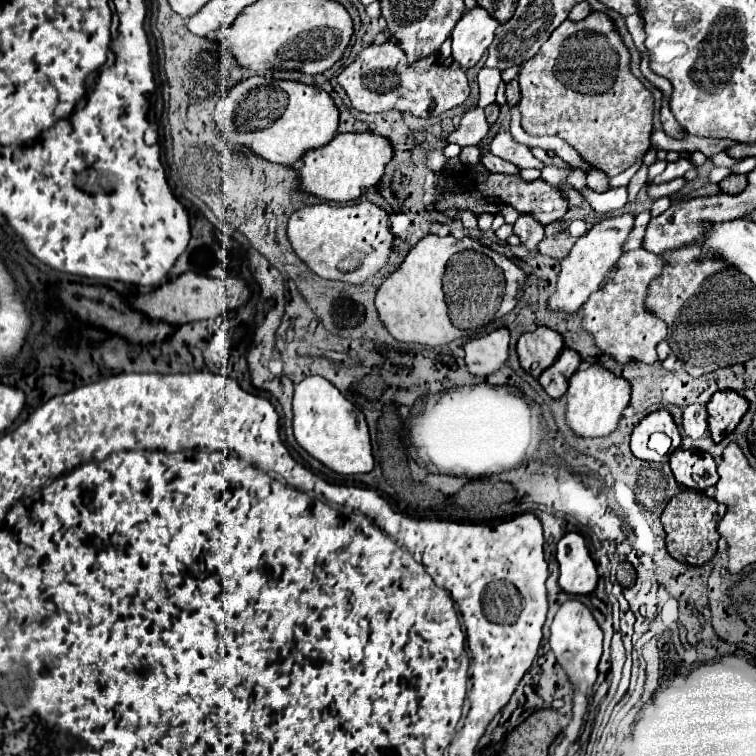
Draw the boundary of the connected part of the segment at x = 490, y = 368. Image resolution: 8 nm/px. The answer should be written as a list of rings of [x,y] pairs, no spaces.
[[[498,328],[482,338],[472,338],[464,346],[464,360],[472,374],[488,376],[500,370],[508,360],[508,344],[510,332],[508,328]]]

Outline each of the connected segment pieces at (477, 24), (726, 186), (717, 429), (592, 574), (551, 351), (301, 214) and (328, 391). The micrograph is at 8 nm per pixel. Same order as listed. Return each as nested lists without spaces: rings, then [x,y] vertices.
[[[480,6],[468,10],[452,30],[452,56],[466,70],[474,66],[494,40],[494,30],[500,26],[498,20],[490,18]]]
[[[734,174],[719,182],[721,192],[735,195],[742,192],[747,186],[747,175]]]
[[[716,392],[708,402],[708,426],[714,442],[720,442],[726,434],[730,434],[742,416],[748,412],[750,404],[738,392]]]
[[[568,532],[560,538],[556,558],[560,564],[560,586],[568,594],[590,594],[596,588],[596,564],[580,534]]]
[[[538,326],[534,332],[526,332],[520,336],[516,350],[522,368],[534,378],[538,378],[548,366],[554,364],[558,354],[564,350],[564,344],[558,332],[546,326]]]
[[[326,202],[308,204],[290,216],[288,240],[294,252],[320,278],[362,284],[388,264],[394,240],[388,220],[390,214],[372,202],[356,202],[350,206],[332,206]]]
[[[322,376],[304,378],[294,392],[294,436],[298,444],[338,474],[364,474],[374,468],[366,418]]]

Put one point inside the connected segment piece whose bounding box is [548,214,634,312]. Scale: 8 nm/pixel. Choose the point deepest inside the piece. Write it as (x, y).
(594, 255)

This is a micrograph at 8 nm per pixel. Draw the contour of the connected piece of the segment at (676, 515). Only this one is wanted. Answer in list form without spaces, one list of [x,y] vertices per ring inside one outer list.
[[[684,490],[676,494],[662,512],[662,526],[666,530],[666,548],[672,558],[682,564],[702,566],[716,554],[716,542],[720,538],[716,526],[724,518],[726,506],[716,502],[706,492],[698,490]]]

